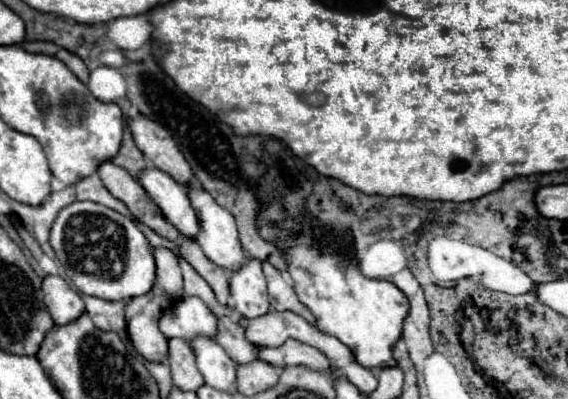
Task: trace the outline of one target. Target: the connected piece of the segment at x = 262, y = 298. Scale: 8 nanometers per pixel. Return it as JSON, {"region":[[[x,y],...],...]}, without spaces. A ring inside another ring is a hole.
{"region":[[[248,260],[230,280],[230,302],[244,318],[260,318],[270,310],[268,290],[260,260]]]}

